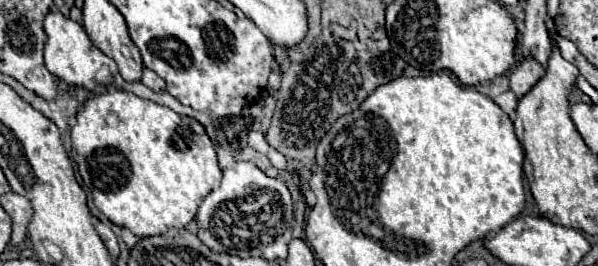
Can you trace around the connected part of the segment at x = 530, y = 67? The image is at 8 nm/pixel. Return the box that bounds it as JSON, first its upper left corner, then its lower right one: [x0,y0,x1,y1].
[509,56,543,98]

